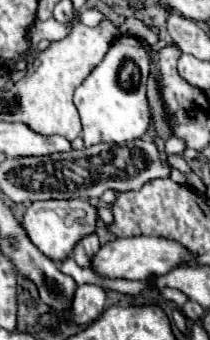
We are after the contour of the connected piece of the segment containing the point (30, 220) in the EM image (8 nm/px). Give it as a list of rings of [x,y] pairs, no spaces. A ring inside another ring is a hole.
[[[85,200],[85,208],[83,208],[81,204],[77,204],[77,202],[73,202],[73,210],[65,208],[65,216],[67,216],[67,218],[59,216],[55,210],[49,210],[49,208],[45,208],[45,210],[27,208],[27,212],[25,212],[25,216],[23,216],[23,228],[25,228],[27,236],[31,238],[31,242],[33,242],[47,258],[51,258],[51,260],[55,260],[55,262],[65,260],[65,258],[69,256],[69,252],[73,250],[73,246],[75,246],[85,234],[89,234],[89,232],[95,230],[95,222],[97,222],[97,210],[95,210],[87,200]]]

